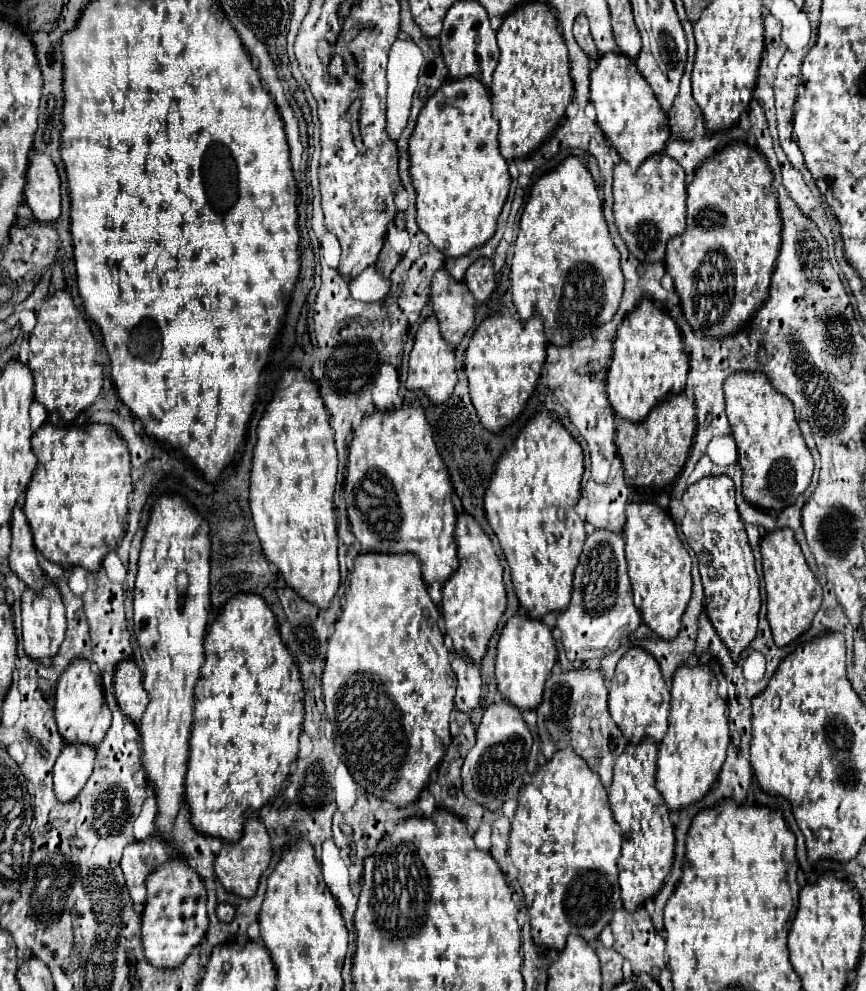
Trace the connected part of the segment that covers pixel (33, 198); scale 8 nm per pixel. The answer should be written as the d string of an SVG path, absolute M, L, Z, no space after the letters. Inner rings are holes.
M35 155L29 161L27 183L25 183L25 203L31 207L33 215L41 223L53 223L61 215L61 195L59 195L59 175L57 167L47 155Z

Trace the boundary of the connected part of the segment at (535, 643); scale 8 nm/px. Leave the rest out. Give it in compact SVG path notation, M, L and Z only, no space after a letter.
M513 615L505 623L497 641L495 679L501 695L521 711L535 709L541 703L543 685L551 673L555 659L557 659L557 649L551 637L551 629L541 619L537 621L527 615Z

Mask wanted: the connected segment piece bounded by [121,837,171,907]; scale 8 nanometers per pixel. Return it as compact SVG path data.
M157 837L135 841L125 847L121 869L135 907L141 907L147 899L147 887L145 887L147 875L157 871L157 867L167 865L169 861L171 861L171 853Z

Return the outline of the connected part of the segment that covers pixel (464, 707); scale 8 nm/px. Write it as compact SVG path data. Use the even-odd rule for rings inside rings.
M455 653L451 667L453 667L453 673L457 677L455 707L461 711L471 711L479 703L479 695L481 695L479 665L473 663L473 659Z

